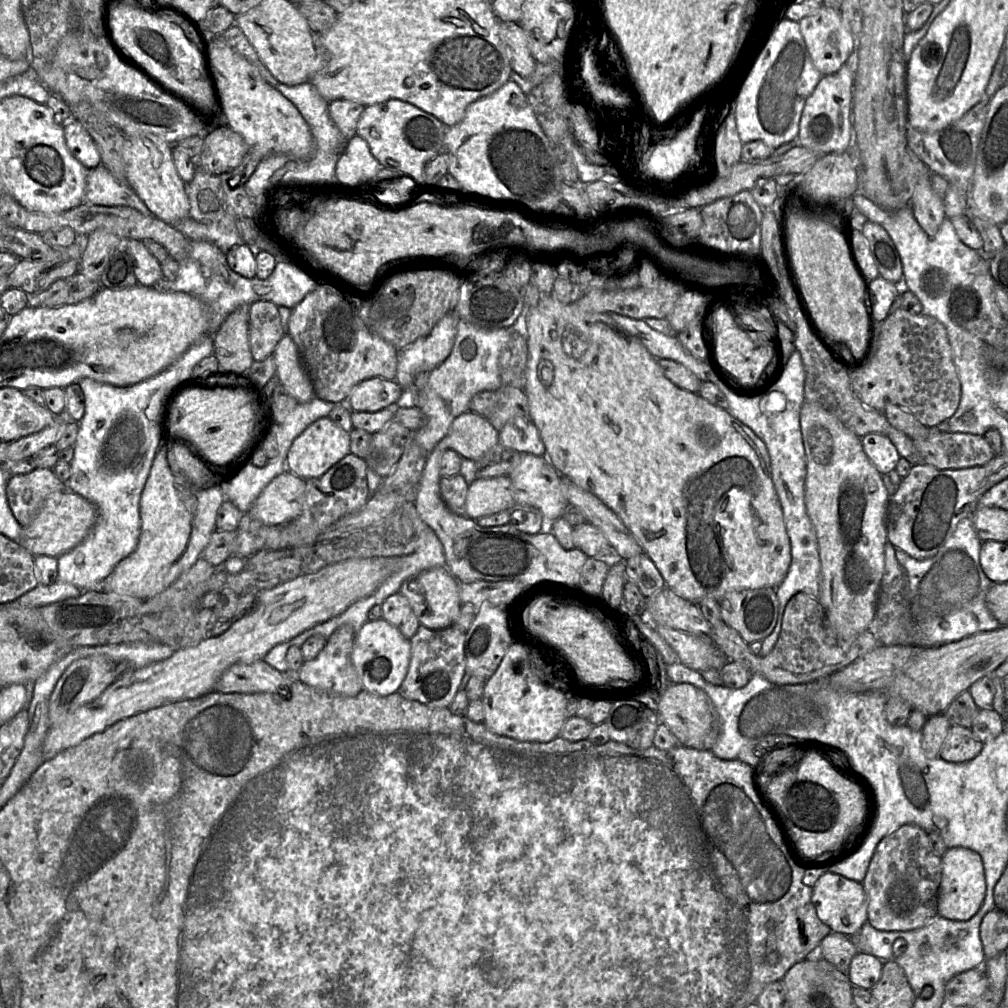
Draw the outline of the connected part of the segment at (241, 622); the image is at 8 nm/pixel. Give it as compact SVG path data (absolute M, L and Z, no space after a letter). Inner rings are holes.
M386 557L352 558L329 565L317 572L305 574L284 582L271 589L262 590L256 595L254 608L242 617L236 617L230 628L219 636L209 634L196 646L175 650L175 653L162 661L137 668L132 674L116 680L94 701L78 708L66 720L50 727L43 745L43 760L53 759L59 753L80 744L95 733L102 732L116 722L164 705L201 697L214 691L215 684L223 672L236 663L252 663L263 657L276 645L286 642L305 630L329 620L343 612L354 602L370 596L380 584L400 568L400 561Z

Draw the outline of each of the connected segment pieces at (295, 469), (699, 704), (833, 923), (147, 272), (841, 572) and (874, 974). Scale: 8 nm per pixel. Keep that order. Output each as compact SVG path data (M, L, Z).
M322 417L298 435L287 454L286 468L294 475L303 479L319 478L330 467L350 453L350 435L329 417Z
M687 683L654 684L659 690L658 716L680 744L696 750L711 750L722 731L721 718L708 695L701 689Z
M827 871L812 889L812 903L817 916L832 932L851 936L858 933L868 921L868 897L862 883Z
M127 239L125 249L132 260L134 274L140 285L155 286L163 278L161 263L142 240Z
M806 403L800 410L800 428L806 456L805 507L815 529L821 563L819 603L837 636L851 639L866 631L874 619L884 572L887 542L886 514L889 493L880 474L865 454L861 437L822 407Z
M858 952L851 960L847 975L853 986L871 990L881 977L883 965L879 958Z

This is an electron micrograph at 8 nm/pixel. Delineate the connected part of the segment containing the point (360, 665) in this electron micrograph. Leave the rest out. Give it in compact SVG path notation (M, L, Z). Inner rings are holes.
M383 618L366 621L356 632L351 661L362 683L363 690L387 696L399 690L406 677L410 662L410 639Z

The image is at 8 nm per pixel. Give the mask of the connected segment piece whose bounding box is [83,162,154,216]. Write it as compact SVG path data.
M102 162L98 167L89 169L83 203L125 206L136 209L144 215L154 216L138 195L127 184L118 181Z

